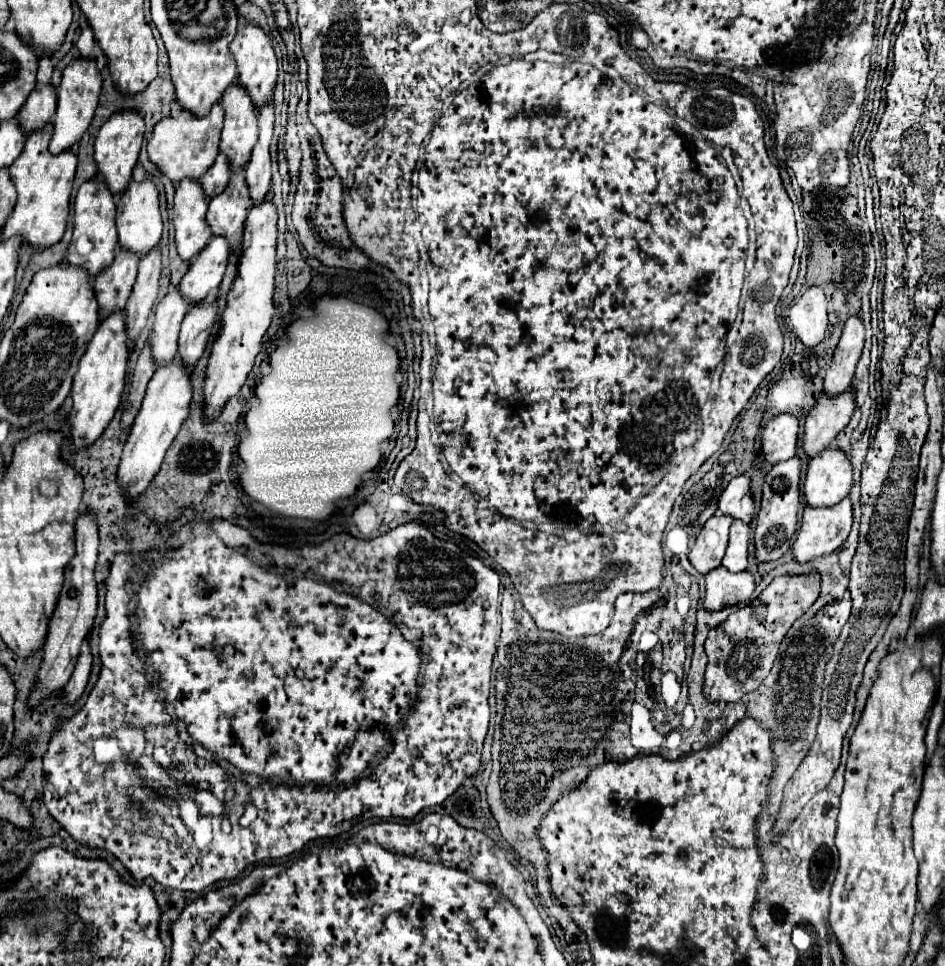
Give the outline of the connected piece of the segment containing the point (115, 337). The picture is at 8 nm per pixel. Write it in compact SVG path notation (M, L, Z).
M118 310L116 314L102 318L96 334L92 336L92 342L88 342L88 348L80 358L78 372L74 376L74 384L72 384L74 406L68 416L72 424L74 448L90 446L112 420L124 392L128 358L130 358L130 348L128 348L128 336L126 336L126 318L124 318L124 310Z

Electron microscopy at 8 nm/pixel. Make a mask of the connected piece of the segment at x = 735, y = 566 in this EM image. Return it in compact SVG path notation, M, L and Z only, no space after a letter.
M732 522L730 526L730 542L726 548L726 556L722 564L732 572L742 572L748 566L748 540L750 540L750 526L744 522Z

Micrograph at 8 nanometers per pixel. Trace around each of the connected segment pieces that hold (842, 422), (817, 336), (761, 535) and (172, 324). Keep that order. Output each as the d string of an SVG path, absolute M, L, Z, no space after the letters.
M848 388L844 394L836 398L828 398L828 394L820 394L816 406L808 412L804 424L804 452L812 458L820 450L824 450L836 434L850 422L850 416L856 406L856 390Z
M810 286L798 300L790 304L788 318L798 338L808 348L814 348L824 338L826 324L828 324L824 288Z
M798 456L778 462L764 478L764 492L760 502L760 512L756 518L756 556L758 560L776 560L780 558L792 544L792 536L798 528L798 508L800 508L800 470L802 460Z
M174 286L160 300L160 304L156 308L156 322L154 322L154 330L150 334L152 354L156 360L156 366L162 366L176 356L180 322L182 322L184 314L190 310L188 302L184 302L184 298L180 298L178 288L180 286Z

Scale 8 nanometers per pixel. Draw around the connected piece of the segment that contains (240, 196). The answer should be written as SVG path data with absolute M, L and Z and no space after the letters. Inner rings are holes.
M240 170L240 174L230 176L230 182L224 188L224 192L208 202L206 218L212 228L212 234L228 238L232 248L240 246L244 220L250 208L252 208L252 200L248 198L244 170Z

